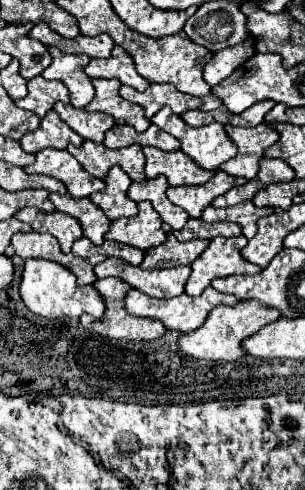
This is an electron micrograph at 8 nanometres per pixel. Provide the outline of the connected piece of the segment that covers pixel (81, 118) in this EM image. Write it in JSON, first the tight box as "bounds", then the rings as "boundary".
{"bounds":[53,102,113,142],"boundary":[[[57,102],[53,106],[53,110],[61,116],[63,122],[67,122],[79,136],[83,136],[85,140],[93,140],[93,142],[103,142],[105,132],[109,128],[113,128],[113,118],[109,114],[101,114],[101,112],[87,112],[87,110],[79,110],[71,104],[61,104]]]}

